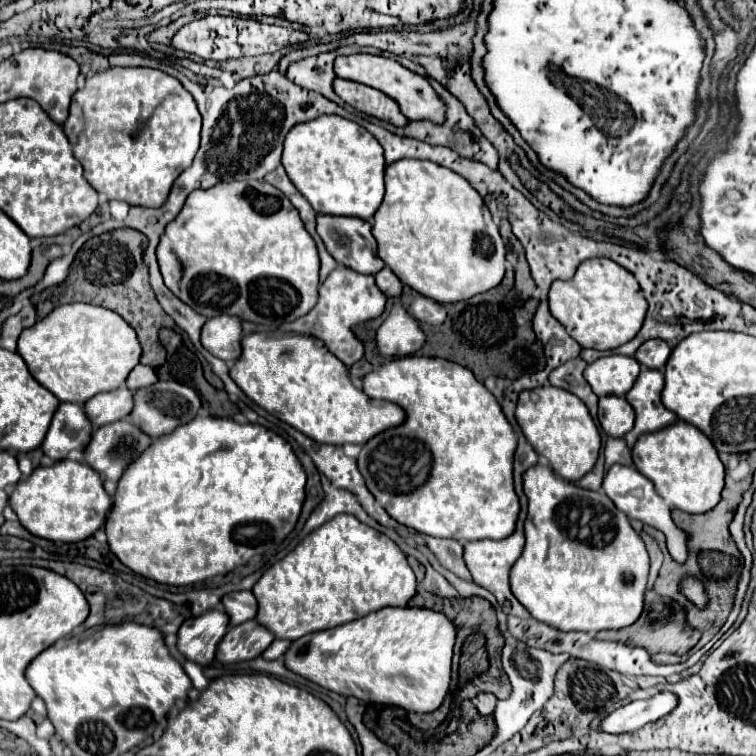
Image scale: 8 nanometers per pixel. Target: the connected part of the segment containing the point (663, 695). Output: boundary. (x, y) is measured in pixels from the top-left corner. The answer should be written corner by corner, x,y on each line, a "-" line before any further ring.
658,692
648,700
630,702
624,708
618,708
616,712
608,714
602,720
600,730
610,734
634,732
644,724
660,720
662,716
666,716
666,712
672,712
676,706
678,706
678,698
674,692

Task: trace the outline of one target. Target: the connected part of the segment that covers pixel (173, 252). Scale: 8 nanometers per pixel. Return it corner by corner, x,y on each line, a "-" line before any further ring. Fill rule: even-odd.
266,180
230,182
190,192
174,224
166,226
156,256
166,286
184,304
206,318
230,314
256,324
280,326
306,316
318,302
320,258
316,242
304,228
304,222
290,200
-
182,278
192,282
192,288
182,290

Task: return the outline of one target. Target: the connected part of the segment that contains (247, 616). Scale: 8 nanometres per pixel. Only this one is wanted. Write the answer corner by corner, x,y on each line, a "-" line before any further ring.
250,590
230,592
222,598
222,604
230,616
230,628
234,628
246,620
252,620
258,612
258,602

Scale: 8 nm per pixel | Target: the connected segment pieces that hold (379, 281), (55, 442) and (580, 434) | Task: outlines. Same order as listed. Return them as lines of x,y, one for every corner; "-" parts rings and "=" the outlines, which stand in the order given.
384,266
384,268
376,274
376,286
378,286
386,296
400,296
400,294
402,294
402,282
400,282
400,278
398,278
388,266
=
62,402
42,442
42,452
54,462
64,460
72,450
84,450
92,436
92,424
78,404
=
550,384
534,390
524,390
518,398
516,420
534,450
538,450
540,456
546,456
552,470
564,480
576,482
594,468
600,454
602,438
586,404
578,396

